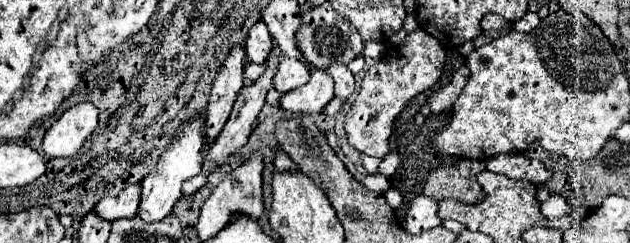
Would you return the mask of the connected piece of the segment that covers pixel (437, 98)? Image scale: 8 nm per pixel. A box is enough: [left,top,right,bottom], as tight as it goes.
[429,65,469,113]

